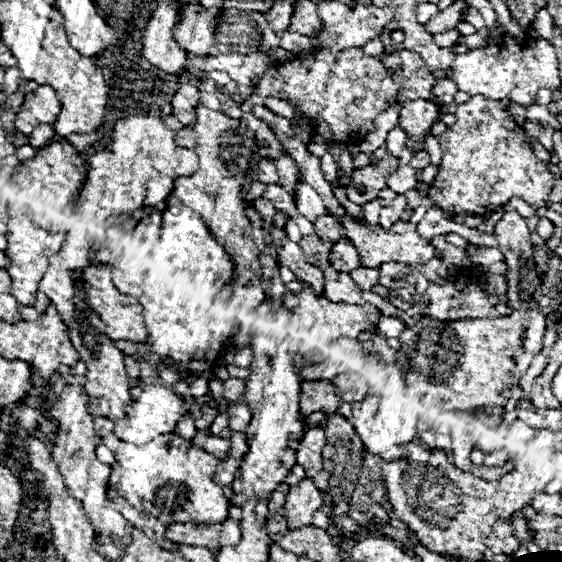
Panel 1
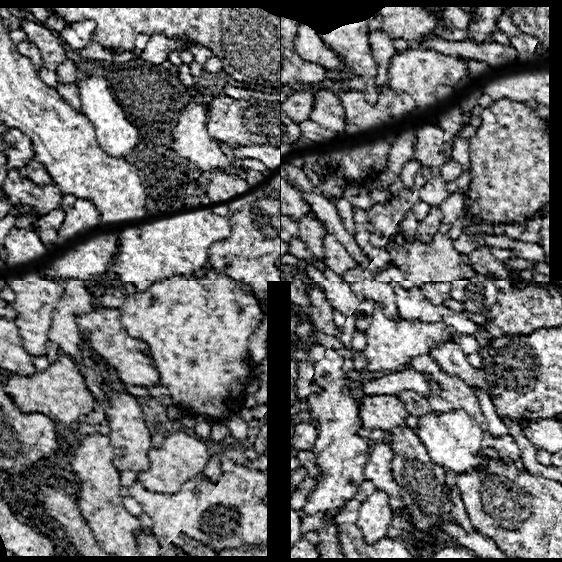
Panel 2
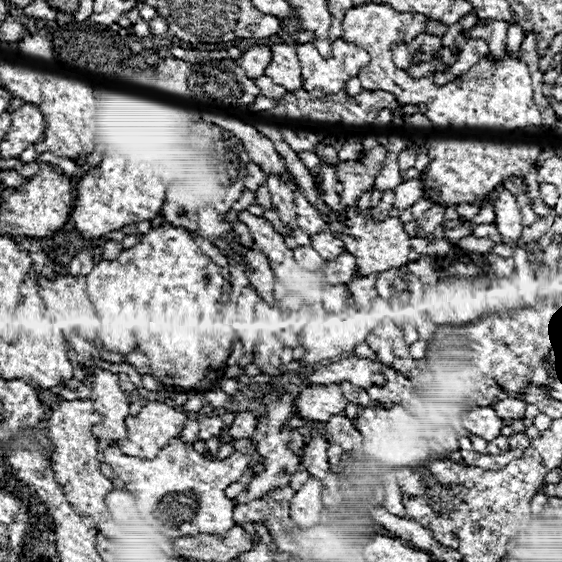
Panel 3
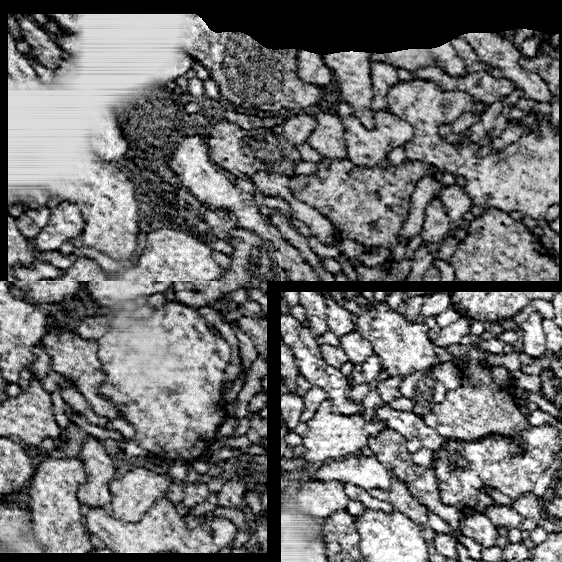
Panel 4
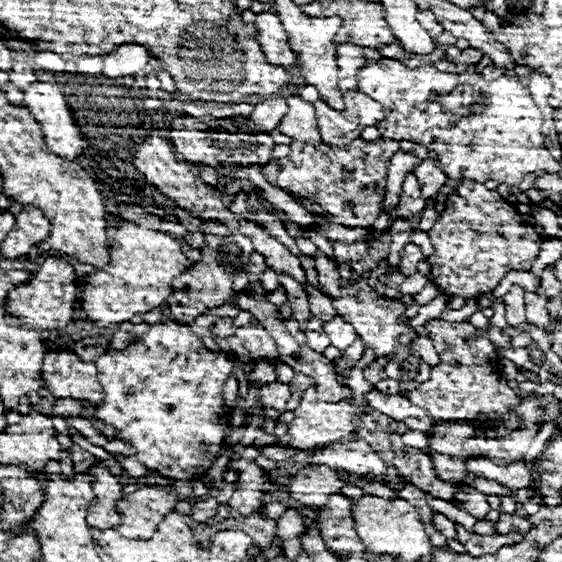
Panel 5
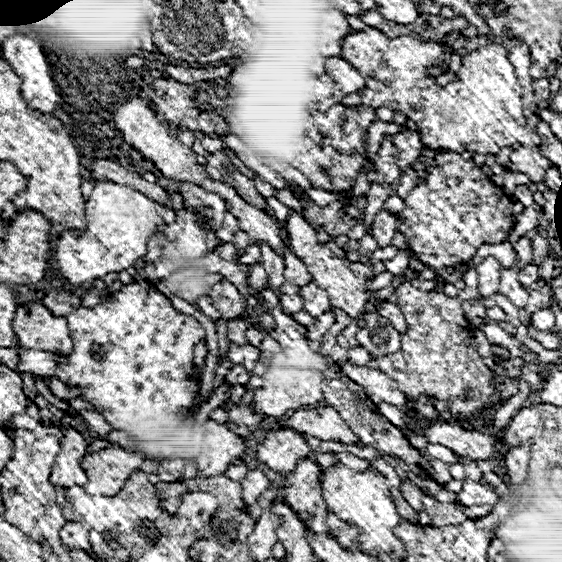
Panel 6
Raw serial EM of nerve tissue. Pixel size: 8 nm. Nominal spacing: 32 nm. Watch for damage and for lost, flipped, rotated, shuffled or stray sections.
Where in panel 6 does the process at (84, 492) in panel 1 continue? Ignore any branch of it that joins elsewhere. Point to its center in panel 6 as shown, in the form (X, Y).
(30, 504)

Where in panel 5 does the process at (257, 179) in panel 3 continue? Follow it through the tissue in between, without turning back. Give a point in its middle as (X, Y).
(257, 265)

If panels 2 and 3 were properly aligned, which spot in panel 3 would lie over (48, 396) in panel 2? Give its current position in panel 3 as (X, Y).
(30, 365)

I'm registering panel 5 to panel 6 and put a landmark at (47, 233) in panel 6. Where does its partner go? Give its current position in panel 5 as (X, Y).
(73, 277)

